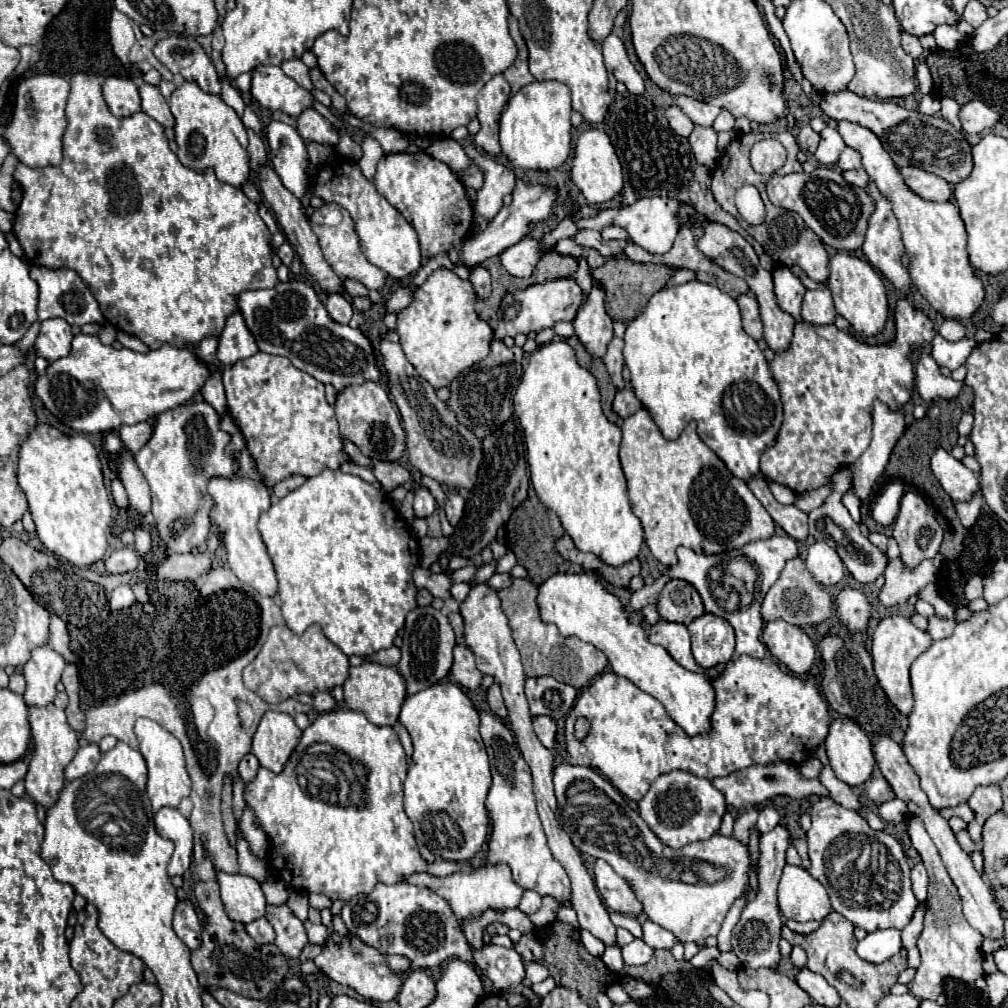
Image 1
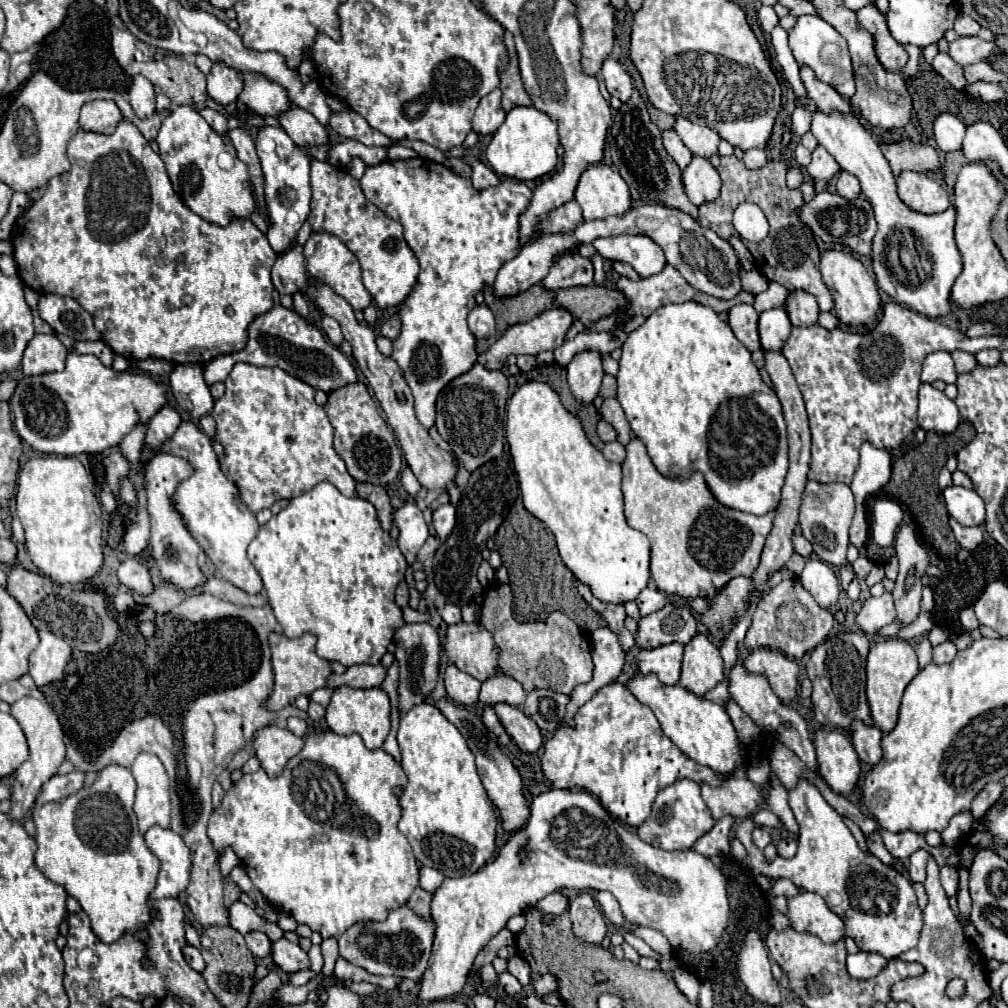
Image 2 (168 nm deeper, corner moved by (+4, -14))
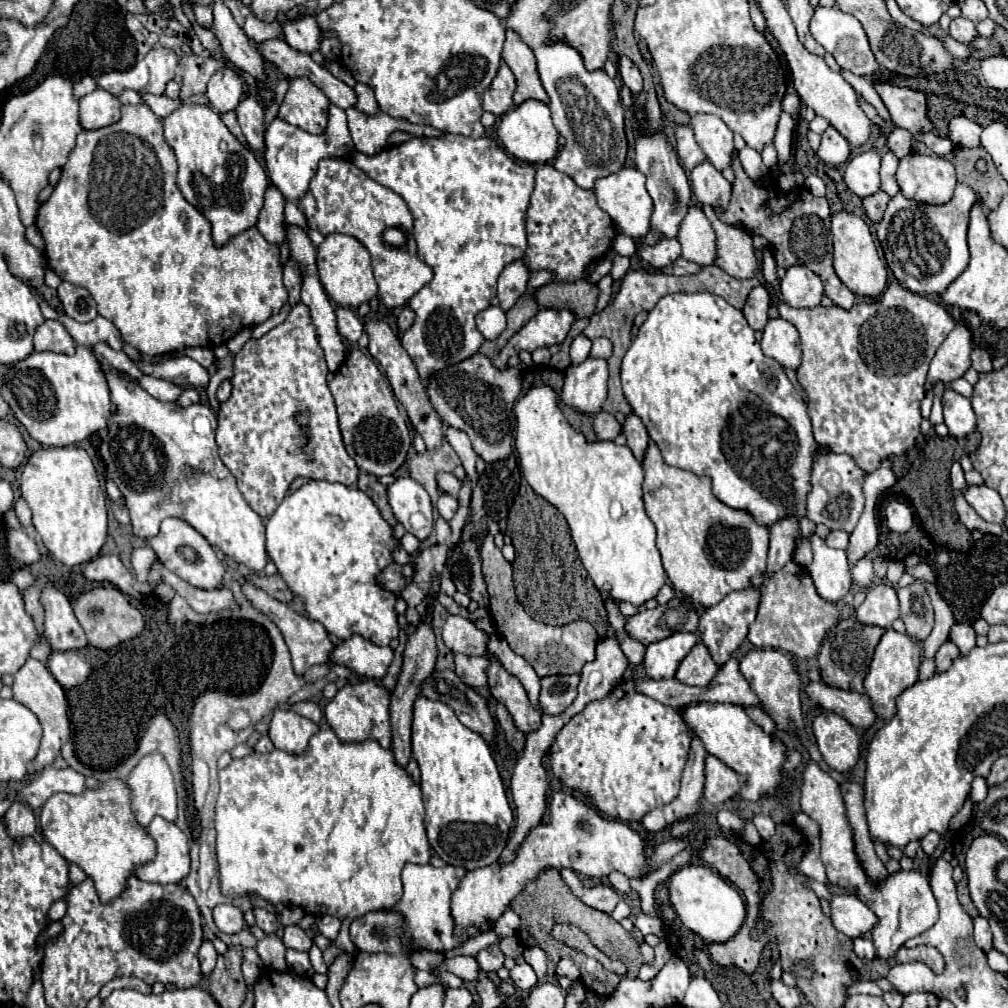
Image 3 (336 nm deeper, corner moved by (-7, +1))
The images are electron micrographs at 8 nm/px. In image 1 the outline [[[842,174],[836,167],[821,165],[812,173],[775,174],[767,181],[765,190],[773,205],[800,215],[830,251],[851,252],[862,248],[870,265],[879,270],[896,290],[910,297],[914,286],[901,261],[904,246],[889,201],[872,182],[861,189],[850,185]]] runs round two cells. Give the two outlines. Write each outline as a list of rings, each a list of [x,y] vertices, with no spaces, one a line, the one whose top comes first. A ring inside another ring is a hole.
[[[821,165],[812,173],[775,174],[767,181],[765,190],[773,205],[800,215],[830,251],[856,251],[864,244],[875,198],[865,188],[850,185],[842,174],[836,167]]]
[[[868,182],[865,189],[868,190],[868,194],[871,194],[871,197],[875,198],[875,208],[874,212],[872,212],[871,220],[869,220],[862,251],[870,265],[879,270],[885,280],[888,280],[905,297],[910,297],[912,291],[914,291],[914,286],[907,269],[904,268],[901,261],[902,255],[904,255],[904,246],[901,244],[900,229],[897,225],[896,217],[893,217],[892,207],[872,182]]]

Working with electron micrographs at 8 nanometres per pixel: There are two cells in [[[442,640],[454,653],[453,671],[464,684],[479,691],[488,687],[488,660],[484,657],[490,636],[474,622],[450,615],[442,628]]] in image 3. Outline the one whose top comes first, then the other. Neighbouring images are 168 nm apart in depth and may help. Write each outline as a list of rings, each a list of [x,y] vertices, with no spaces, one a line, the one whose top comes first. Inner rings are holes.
[[[450,615],[442,628],[442,640],[454,655],[479,657],[487,651],[490,636],[471,620]]]
[[[457,653],[454,655],[453,671],[461,678],[464,684],[479,691],[488,687],[487,671],[488,660],[481,655],[471,657]]]

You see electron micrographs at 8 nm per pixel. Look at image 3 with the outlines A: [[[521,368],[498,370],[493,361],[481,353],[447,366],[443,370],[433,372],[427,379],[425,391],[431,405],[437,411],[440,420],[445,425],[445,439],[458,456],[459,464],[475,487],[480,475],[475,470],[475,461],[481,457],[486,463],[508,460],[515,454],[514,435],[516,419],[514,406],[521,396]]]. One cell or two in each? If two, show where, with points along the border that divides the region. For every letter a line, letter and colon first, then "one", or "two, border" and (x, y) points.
A: two, border (445, 428), (449, 426), (460, 429), (468, 437), (470, 446), (478, 456)

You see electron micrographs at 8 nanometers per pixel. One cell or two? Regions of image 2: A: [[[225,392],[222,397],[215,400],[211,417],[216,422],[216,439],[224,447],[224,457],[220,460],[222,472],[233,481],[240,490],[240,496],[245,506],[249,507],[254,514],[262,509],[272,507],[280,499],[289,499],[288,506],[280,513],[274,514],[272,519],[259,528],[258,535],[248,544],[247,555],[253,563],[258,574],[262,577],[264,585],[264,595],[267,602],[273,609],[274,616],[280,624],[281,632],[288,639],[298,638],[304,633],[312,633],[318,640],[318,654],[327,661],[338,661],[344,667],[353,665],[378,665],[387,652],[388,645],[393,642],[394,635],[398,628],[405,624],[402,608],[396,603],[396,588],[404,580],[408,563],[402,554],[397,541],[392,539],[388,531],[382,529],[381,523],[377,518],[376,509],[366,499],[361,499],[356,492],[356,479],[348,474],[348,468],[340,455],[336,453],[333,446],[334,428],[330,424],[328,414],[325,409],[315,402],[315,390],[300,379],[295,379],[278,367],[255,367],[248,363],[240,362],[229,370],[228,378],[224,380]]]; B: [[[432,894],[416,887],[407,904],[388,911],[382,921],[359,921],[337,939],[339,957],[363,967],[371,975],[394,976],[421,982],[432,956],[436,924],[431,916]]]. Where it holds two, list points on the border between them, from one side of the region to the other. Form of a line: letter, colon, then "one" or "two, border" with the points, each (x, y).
A: two, border (356, 494), (348, 496), (331, 482), (324, 480), (289, 500)
B: two, border (407, 903), (423, 917), (430, 916)

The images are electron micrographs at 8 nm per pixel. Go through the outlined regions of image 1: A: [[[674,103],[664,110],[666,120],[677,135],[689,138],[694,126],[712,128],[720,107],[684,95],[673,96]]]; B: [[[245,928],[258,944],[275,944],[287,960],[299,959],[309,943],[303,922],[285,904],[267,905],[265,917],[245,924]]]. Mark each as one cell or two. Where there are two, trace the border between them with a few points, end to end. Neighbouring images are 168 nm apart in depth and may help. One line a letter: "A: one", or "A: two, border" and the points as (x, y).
A: two, border (673, 104), (684, 114), (694, 125)
B: two, border (265, 917), (273, 929), (274, 943)

